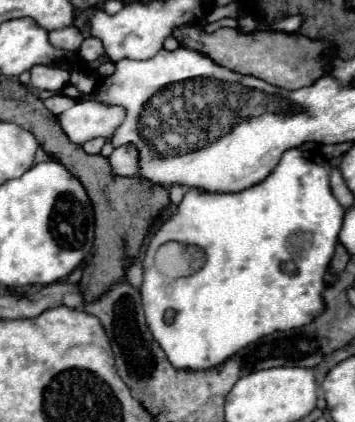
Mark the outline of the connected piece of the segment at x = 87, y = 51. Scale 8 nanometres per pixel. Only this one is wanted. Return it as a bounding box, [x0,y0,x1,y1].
[77,38,103,62]

